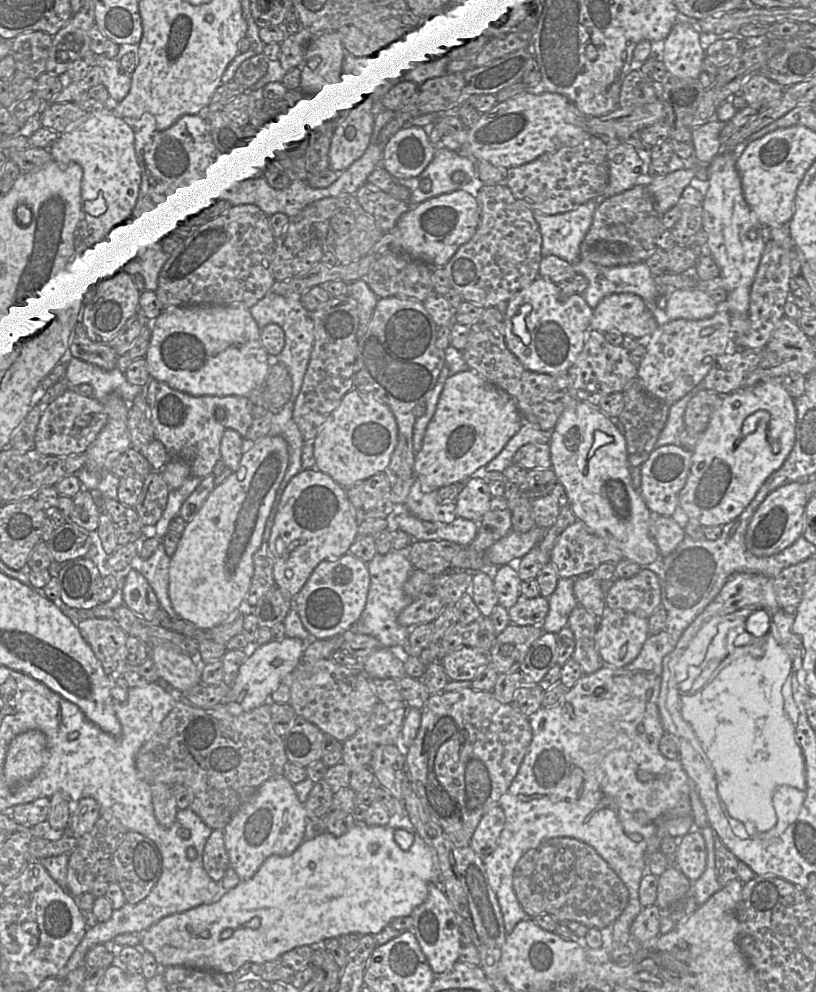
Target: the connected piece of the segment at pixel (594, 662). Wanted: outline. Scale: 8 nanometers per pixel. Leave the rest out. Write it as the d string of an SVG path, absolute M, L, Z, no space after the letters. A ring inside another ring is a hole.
M578 604L569 615L568 625L575 639L573 658L580 665L583 674L598 671L604 663L595 643L597 617Z

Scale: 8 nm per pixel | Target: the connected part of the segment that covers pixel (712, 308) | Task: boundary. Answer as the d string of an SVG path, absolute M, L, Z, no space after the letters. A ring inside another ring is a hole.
M694 287L674 290L666 300L664 314L668 320L702 320L712 317L717 311L717 304Z

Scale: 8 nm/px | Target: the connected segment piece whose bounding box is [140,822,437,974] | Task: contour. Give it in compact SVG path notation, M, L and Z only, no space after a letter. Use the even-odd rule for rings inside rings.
M355 822L350 830L342 836L334 836L328 831L307 841L302 841L298 848L288 856L272 855L268 857L255 875L246 881L240 881L237 886L224 893L217 901L211 904L199 905L185 912L169 915L140 934L140 947L149 951L161 968L183 966L197 969L206 969L226 974L235 974L247 962L259 965L276 960L287 951L299 946L321 945L329 938L338 938L346 934L361 936L381 932L397 917L410 916L415 908L420 906L428 896L428 886L437 882L437 862L431 848L424 842L418 832L404 828L393 828L389 825L368 826L364 822Z

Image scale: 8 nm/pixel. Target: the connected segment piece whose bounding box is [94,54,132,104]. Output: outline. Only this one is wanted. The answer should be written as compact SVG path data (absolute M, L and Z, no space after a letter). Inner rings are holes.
M96 55L95 64L103 69L102 84L108 90L111 104L123 101L130 92L132 77L126 74L118 59L109 59L105 55Z

